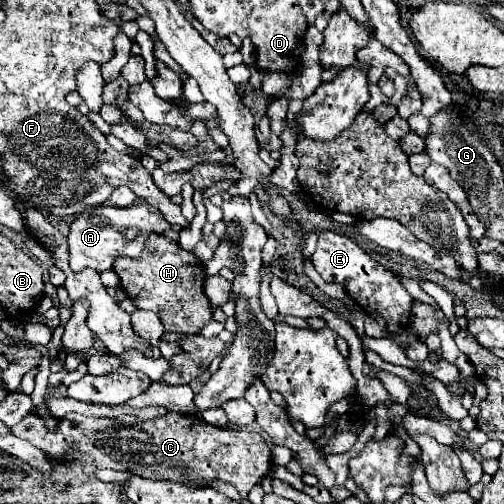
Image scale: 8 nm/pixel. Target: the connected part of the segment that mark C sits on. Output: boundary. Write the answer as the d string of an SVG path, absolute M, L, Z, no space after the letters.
M29 413L21 423L11 427L11 433L33 443L51 459L61 461L71 457L67 451L73 445L73 455L81 457L85 453L93 457L97 469L109 467L119 471L133 471L145 479L169 479L195 487L205 487L205 481L211 479L223 479L233 483L243 497L247 497L251 487L259 483L263 475L269 475L271 469L269 447L257 431L221 429L203 423L195 415L183 413L167 413L155 419L123 415L119 419L109 419L107 425L103 423L103 417L69 415L57 421L55 431L51 431L45 419L41 419L37 413Z

